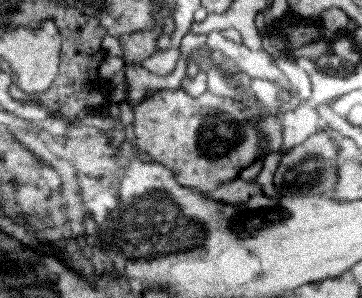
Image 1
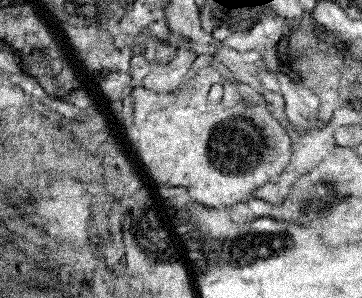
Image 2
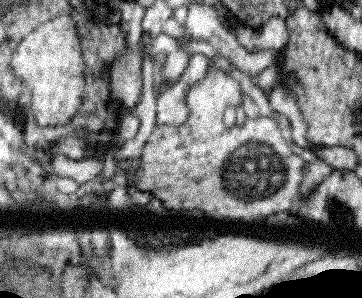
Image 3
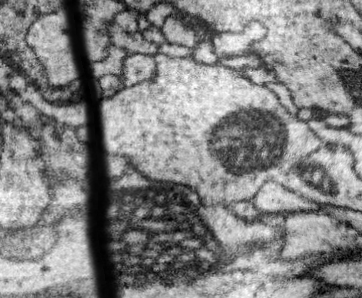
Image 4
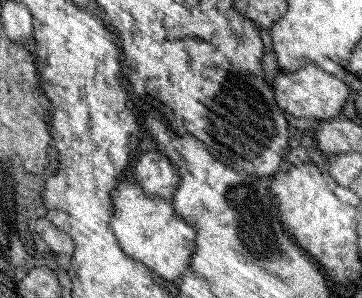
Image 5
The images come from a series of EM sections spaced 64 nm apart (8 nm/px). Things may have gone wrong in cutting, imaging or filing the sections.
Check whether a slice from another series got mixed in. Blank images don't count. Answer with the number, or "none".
5

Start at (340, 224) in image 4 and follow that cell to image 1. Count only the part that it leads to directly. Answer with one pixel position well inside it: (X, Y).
(353, 184)

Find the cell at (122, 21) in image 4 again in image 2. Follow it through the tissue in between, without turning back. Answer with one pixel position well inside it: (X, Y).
(149, 10)

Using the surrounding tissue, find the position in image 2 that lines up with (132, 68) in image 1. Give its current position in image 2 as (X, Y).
(141, 84)

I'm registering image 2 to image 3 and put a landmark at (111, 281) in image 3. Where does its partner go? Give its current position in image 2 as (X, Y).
(123, 293)

